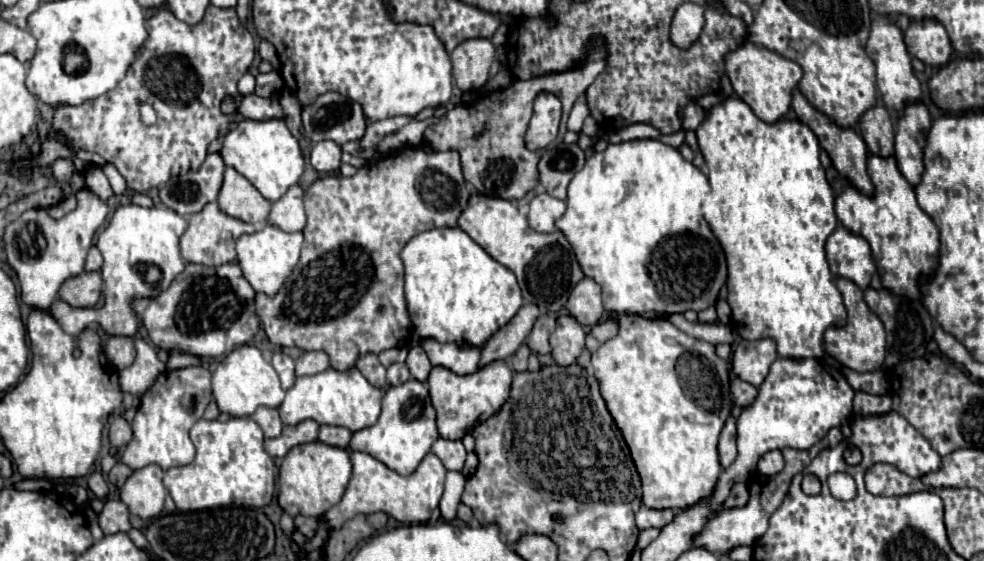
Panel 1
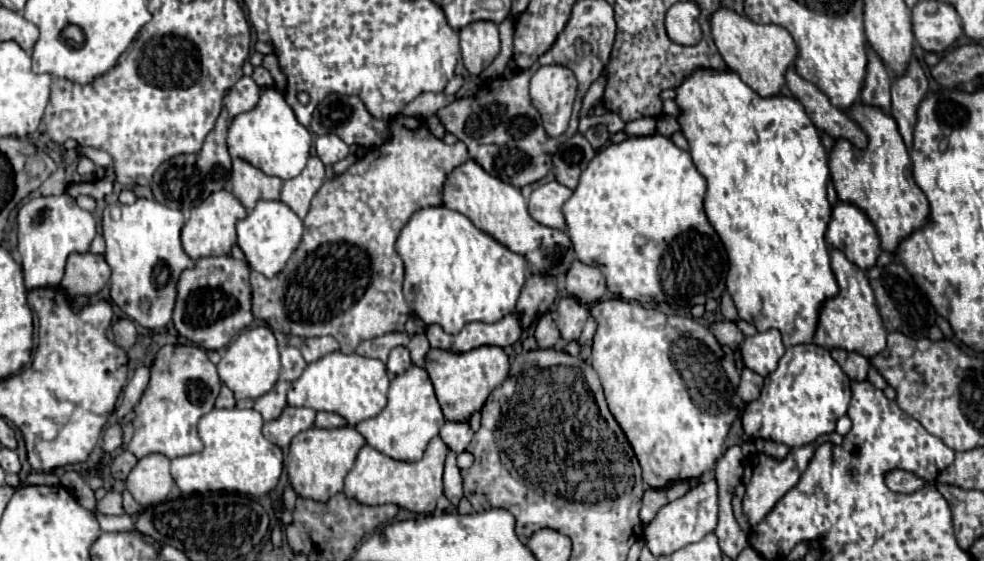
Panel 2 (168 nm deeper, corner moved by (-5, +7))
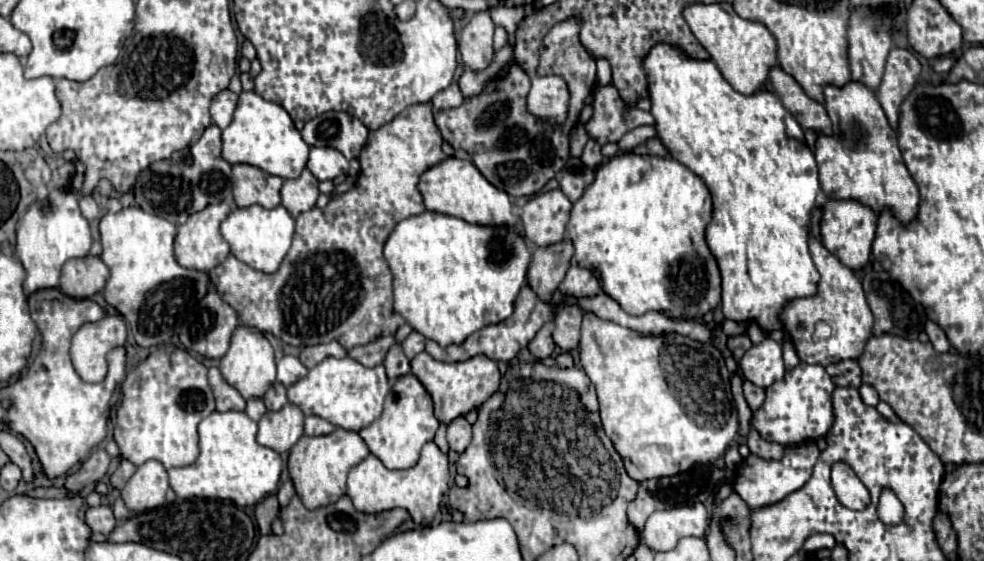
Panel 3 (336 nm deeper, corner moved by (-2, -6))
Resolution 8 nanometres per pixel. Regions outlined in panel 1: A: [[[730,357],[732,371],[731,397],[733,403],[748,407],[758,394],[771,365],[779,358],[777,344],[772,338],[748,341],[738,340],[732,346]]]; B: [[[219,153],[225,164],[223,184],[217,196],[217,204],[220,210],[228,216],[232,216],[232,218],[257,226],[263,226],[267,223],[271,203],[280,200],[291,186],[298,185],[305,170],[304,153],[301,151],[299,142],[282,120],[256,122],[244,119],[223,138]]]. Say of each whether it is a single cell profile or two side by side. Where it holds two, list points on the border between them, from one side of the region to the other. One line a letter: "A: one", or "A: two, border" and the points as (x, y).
A: two, border (734, 377), (739, 377), (756, 387)
B: two, border (225, 167), (233, 167), (241, 173), (270, 203)

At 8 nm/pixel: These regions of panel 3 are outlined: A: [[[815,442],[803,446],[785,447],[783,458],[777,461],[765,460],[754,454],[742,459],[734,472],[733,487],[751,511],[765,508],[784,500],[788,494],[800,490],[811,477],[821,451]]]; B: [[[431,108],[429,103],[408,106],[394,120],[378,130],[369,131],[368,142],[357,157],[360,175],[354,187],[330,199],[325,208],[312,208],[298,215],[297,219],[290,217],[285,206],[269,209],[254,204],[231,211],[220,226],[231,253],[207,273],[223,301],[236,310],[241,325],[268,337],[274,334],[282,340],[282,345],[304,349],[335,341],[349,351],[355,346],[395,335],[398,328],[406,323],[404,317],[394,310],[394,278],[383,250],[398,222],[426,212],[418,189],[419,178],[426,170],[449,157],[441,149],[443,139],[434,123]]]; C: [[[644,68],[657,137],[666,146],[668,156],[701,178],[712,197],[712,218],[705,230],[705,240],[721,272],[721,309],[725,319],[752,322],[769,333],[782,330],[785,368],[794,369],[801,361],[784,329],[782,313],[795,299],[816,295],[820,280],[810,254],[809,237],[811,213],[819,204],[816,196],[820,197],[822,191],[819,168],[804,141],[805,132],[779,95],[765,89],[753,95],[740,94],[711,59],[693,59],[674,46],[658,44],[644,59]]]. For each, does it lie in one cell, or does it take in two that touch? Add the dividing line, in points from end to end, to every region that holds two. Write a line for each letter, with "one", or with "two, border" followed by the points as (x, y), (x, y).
A: one
B: two, border (295, 219), (290, 247), (277, 269), (272, 273), (257, 271), (231, 253)
C: one

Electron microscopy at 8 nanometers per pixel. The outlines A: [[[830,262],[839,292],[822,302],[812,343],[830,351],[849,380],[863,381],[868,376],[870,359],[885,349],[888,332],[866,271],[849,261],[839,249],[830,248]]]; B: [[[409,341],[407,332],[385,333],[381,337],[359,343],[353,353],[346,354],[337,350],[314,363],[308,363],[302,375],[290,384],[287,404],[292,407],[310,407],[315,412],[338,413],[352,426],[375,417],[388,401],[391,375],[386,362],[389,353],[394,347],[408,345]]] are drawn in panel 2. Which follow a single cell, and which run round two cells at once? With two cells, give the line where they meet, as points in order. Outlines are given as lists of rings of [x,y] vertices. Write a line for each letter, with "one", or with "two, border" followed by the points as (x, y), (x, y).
A: two, border (830, 351), (833, 348), (844, 348), (859, 352), (869, 359)
B: two, border (355, 352), (363, 356), (378, 358), (385, 362)

